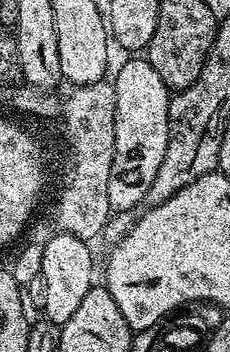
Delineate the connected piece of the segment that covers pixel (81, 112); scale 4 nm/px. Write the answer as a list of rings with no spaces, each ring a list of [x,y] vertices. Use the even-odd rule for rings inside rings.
[[[101,79],[95,84],[80,84],[70,89],[67,100],[61,104],[61,121],[67,131],[67,140],[71,143],[71,177],[59,196],[59,205],[55,208],[55,220],[62,231],[77,238],[91,242],[102,237],[103,228],[113,215],[109,206],[109,174],[113,170],[113,150],[115,149],[115,86]]]

